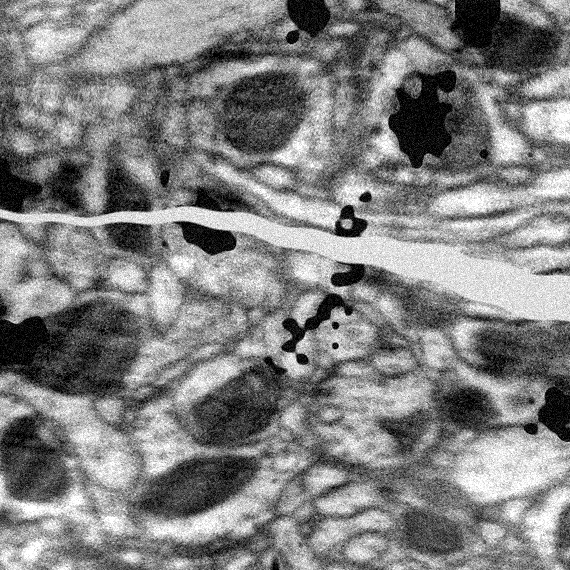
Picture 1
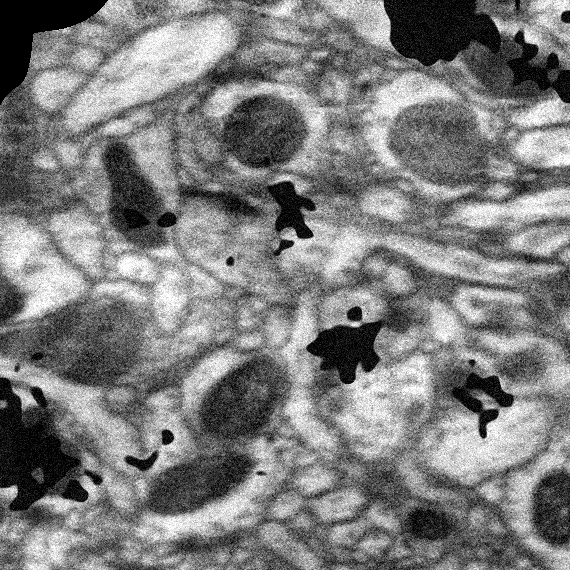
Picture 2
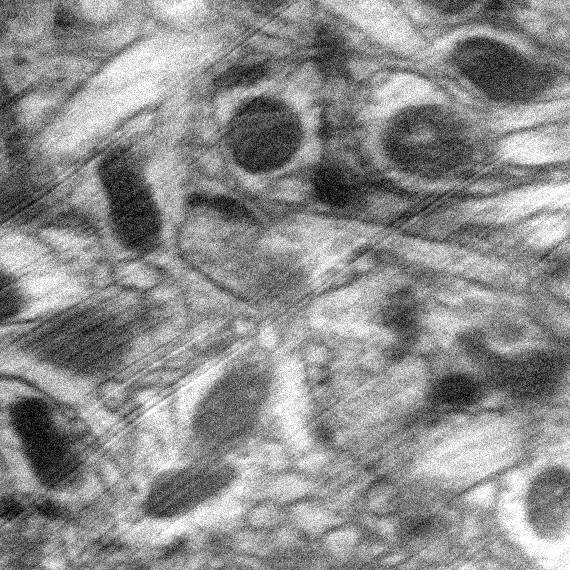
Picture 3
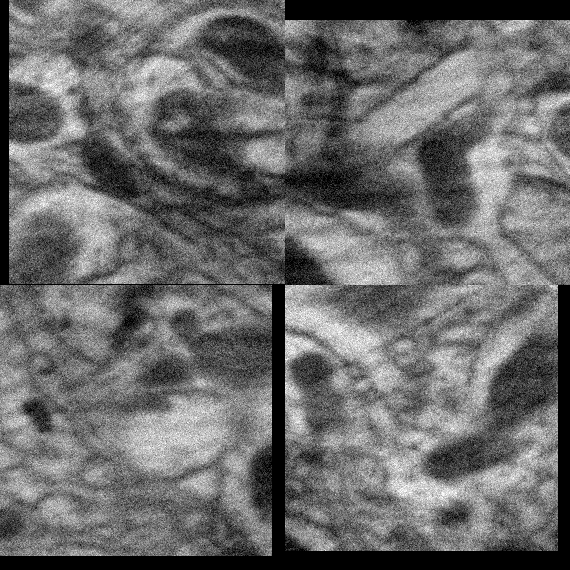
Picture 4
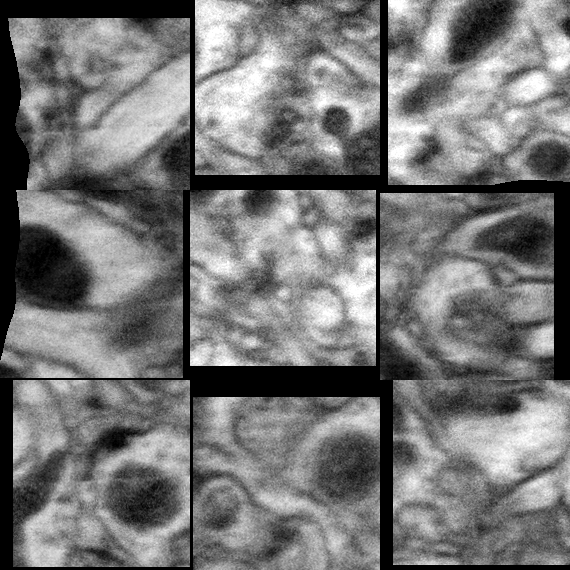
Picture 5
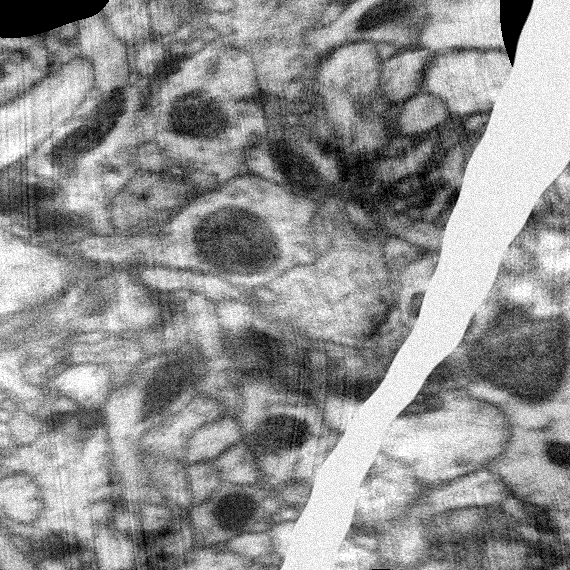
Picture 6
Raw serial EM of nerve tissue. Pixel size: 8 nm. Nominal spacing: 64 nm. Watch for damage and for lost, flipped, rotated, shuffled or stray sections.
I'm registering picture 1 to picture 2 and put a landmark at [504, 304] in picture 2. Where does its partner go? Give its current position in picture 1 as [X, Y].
[502, 338]

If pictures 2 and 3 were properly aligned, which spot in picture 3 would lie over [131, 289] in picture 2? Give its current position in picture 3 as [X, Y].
[126, 294]

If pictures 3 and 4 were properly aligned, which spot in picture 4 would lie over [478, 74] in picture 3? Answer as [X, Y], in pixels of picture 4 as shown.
[236, 54]

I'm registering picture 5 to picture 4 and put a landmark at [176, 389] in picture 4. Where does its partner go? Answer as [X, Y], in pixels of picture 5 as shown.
[525, 388]

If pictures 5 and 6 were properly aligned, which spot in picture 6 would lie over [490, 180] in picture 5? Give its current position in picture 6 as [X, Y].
[177, 535]

